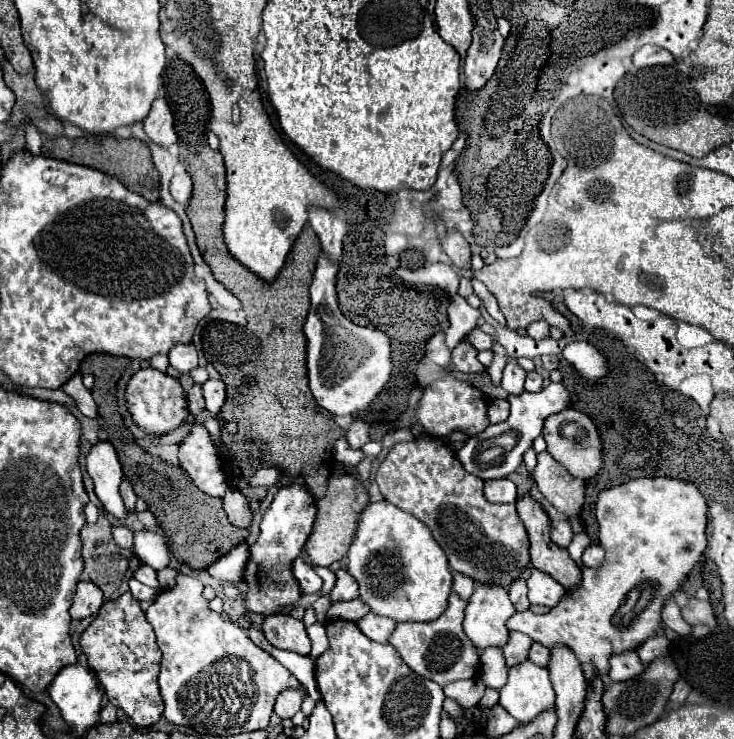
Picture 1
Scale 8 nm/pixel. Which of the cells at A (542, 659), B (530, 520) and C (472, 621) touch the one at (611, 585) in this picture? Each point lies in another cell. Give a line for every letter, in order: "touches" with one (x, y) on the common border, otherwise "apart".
A: touches (542, 645)
B: touches (578, 581)
C: touches (507, 620)

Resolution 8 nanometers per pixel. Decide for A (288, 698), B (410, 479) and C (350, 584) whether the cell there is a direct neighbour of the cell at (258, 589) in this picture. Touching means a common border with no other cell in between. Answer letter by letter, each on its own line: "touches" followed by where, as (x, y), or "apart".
A: apart
B: apart
C: apart

